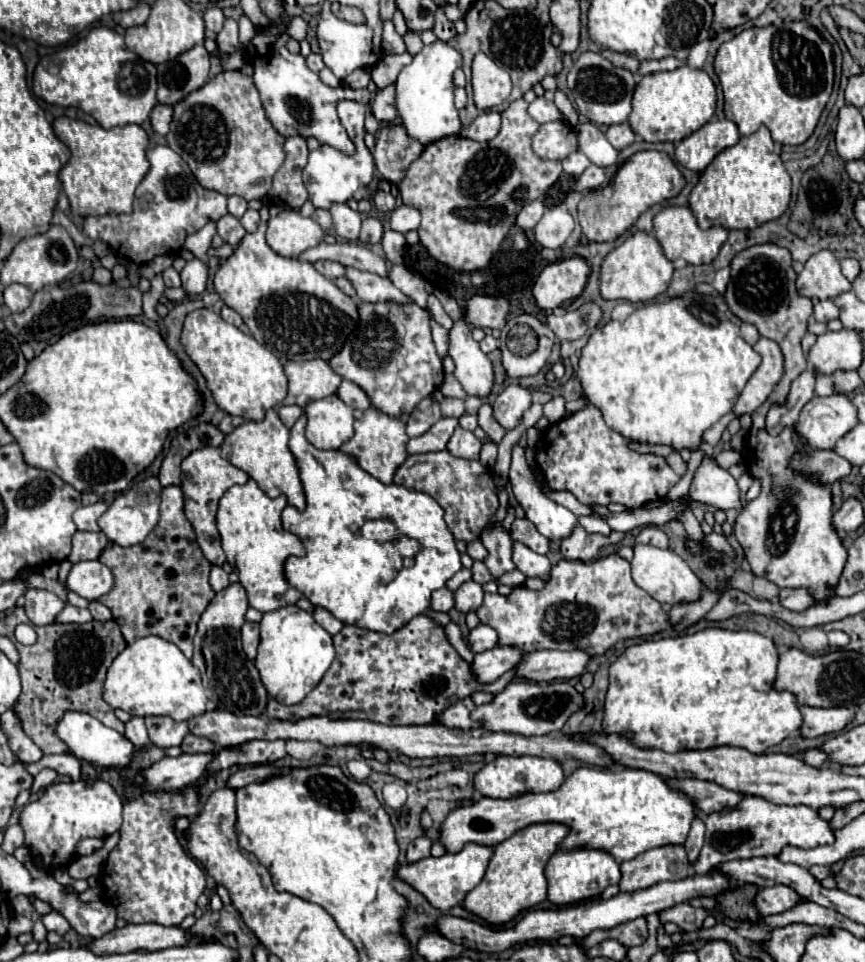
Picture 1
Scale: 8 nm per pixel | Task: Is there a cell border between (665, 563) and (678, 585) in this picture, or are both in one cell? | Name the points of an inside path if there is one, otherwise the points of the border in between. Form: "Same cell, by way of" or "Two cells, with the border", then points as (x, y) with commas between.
Same cell, by way of (674, 573)

